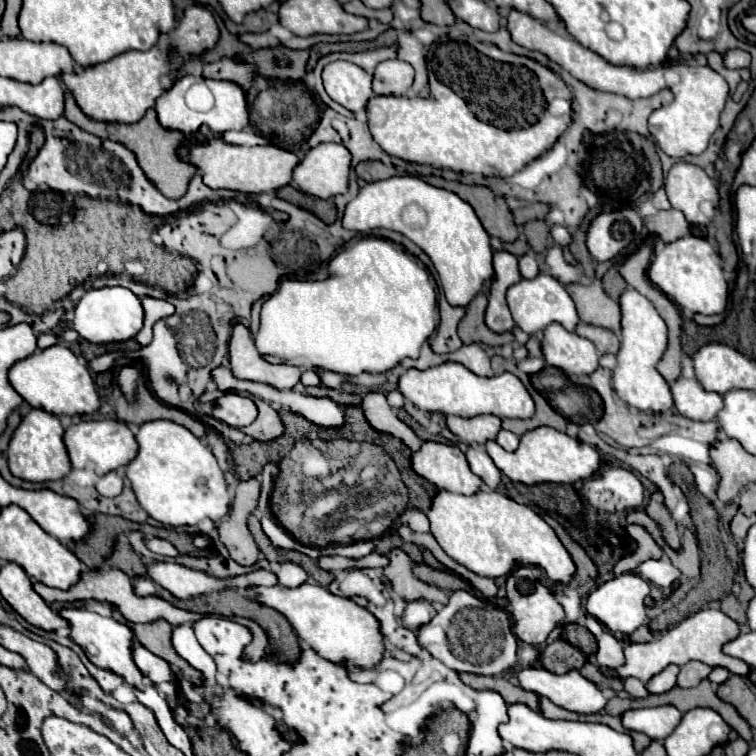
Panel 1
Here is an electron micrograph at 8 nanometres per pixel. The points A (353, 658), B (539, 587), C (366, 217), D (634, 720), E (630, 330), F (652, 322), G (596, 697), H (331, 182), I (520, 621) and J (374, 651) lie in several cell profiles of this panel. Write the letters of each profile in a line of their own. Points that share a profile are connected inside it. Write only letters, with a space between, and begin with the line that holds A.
A J
B I
C
D
E F
G
H

